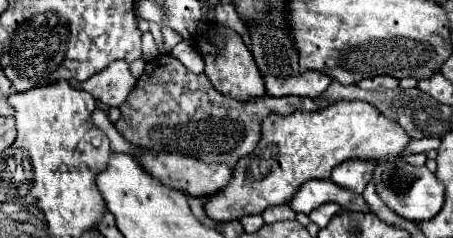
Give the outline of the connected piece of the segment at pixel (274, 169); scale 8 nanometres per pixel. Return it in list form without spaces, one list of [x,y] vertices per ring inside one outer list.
[[[342,100],[336,104],[330,104],[328,108],[316,110],[316,112],[300,112],[296,110],[290,116],[266,116],[260,124],[262,128],[262,138],[256,146],[256,150],[234,164],[236,172],[232,172],[232,184],[228,188],[222,188],[216,192],[216,196],[208,196],[204,202],[206,216],[216,220],[216,222],[232,222],[240,220],[242,216],[248,214],[262,214],[270,206],[280,206],[288,204],[288,200],[298,192],[300,184],[308,182],[310,178],[330,178],[332,168],[338,164],[350,160],[350,158],[374,158],[374,160],[392,160],[398,158],[404,146],[410,142],[408,134],[398,126],[392,124],[386,116],[382,116],[372,104],[368,102],[350,102]]]

